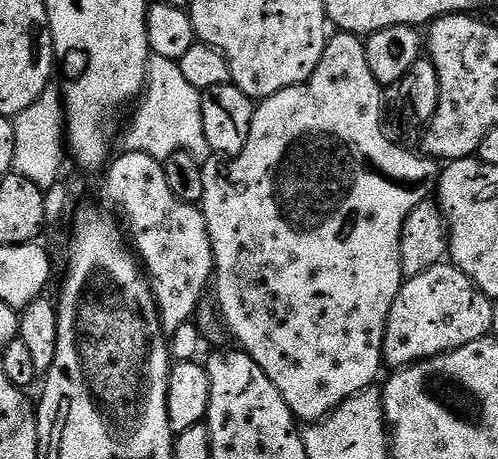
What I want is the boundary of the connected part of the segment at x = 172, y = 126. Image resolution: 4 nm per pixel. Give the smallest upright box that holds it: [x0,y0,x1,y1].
[122,56,212,162]

